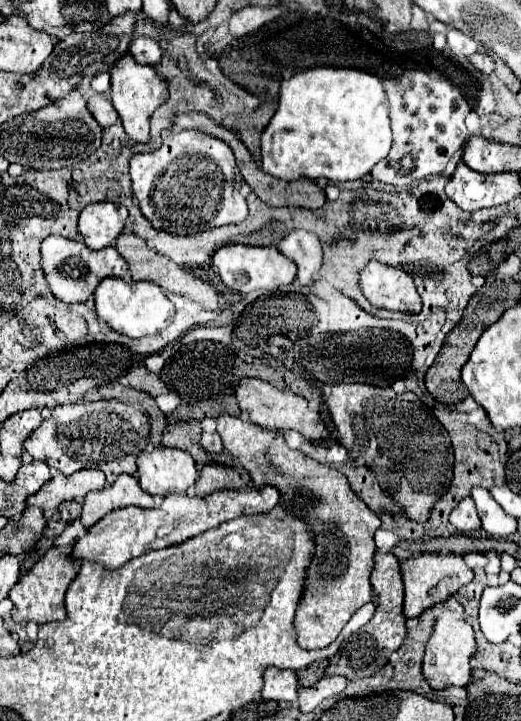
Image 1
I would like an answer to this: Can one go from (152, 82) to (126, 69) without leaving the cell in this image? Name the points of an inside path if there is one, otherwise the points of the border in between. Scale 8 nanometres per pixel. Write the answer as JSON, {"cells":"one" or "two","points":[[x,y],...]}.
{"cells":"one","points":[[138,81]]}

